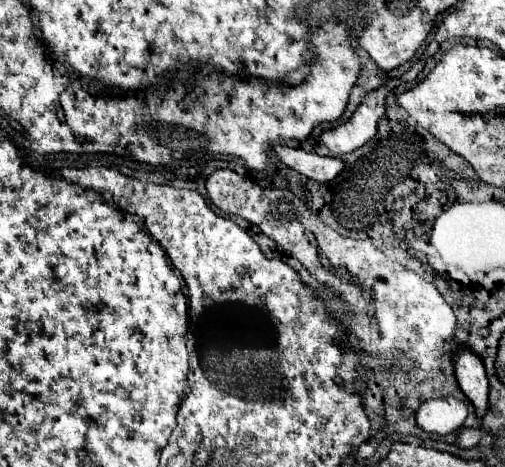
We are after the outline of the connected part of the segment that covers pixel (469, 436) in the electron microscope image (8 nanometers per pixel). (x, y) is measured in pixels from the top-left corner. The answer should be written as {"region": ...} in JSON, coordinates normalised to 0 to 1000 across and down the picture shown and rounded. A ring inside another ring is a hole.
{"region":[[[911,916],[907,955],[911,959],[939,959],[950,946],[950,916]]]}

